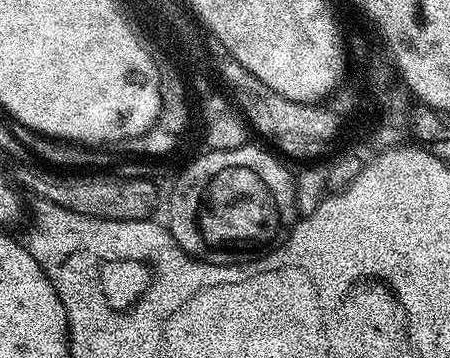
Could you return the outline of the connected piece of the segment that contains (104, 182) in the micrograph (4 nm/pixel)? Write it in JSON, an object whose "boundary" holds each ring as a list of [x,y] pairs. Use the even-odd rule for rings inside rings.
{"boundary":[[[43,170],[47,171],[23,171],[19,179],[33,194],[39,195],[35,197],[61,205],[73,213],[117,221],[150,219],[156,214],[155,202],[159,199],[159,191],[147,179],[109,179],[103,173],[63,173],[58,179],[54,170]]]}

